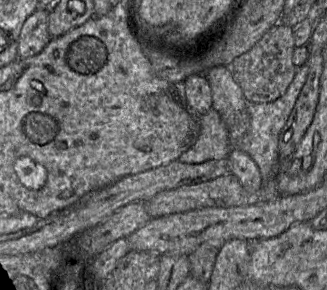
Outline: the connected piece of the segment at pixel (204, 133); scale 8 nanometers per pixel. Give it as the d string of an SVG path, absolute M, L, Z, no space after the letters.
M211 108L200 117L200 132L195 144L178 161L200 164L227 158L231 150L227 128L218 112Z

